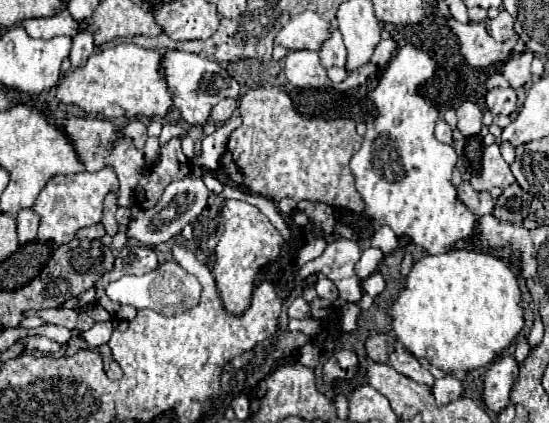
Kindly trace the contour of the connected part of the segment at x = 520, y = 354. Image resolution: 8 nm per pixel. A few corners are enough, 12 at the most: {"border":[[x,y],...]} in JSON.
{"border":[[518,337],[514,343],[514,357],[518,363],[530,353],[526,337]]}

